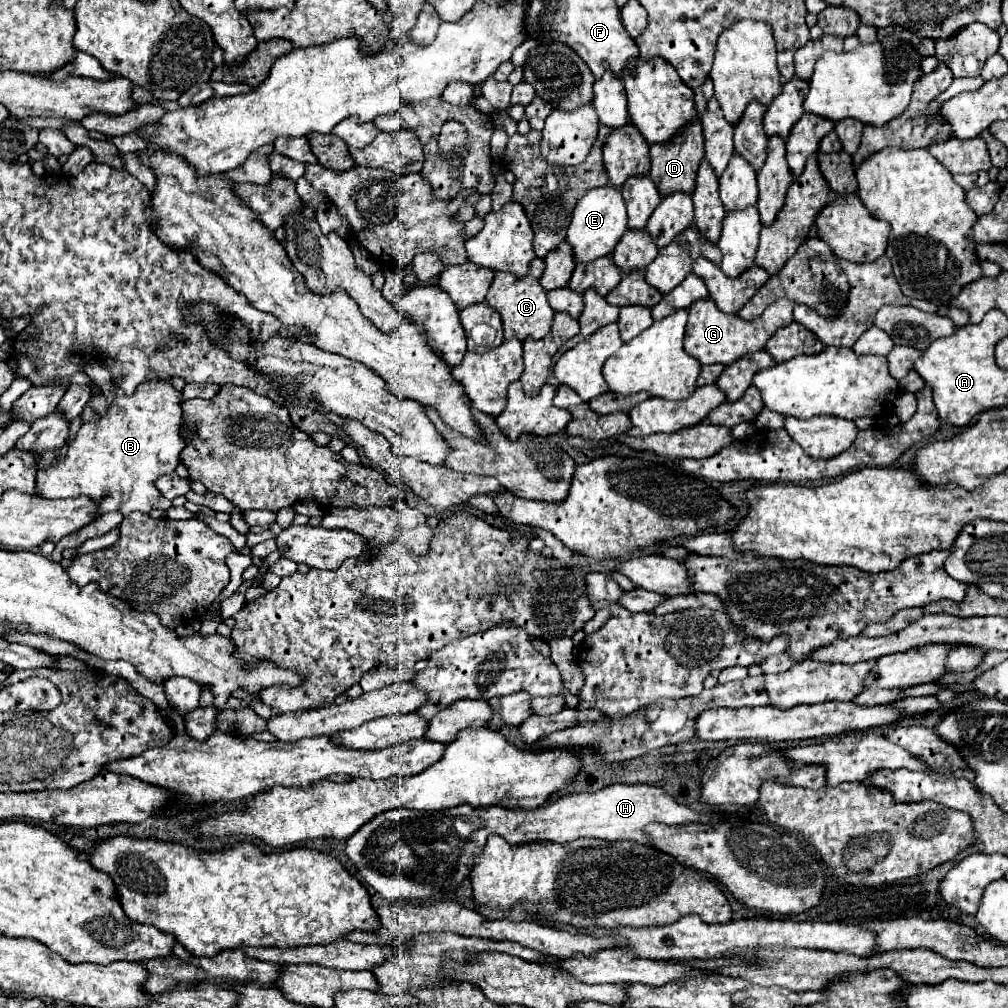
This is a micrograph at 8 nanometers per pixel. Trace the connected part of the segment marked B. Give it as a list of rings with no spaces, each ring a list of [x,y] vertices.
[[[157,378],[143,382],[131,396],[127,396],[121,388],[115,388],[115,400],[107,406],[107,414],[99,416],[97,422],[83,422],[79,432],[67,440],[67,454],[57,464],[37,472],[37,490],[41,496],[49,499],[54,496],[89,496],[93,500],[101,500],[101,512],[119,510],[125,516],[131,512],[151,512],[153,508],[169,510],[171,502],[157,494],[153,482],[177,468],[179,454],[187,446],[187,436],[195,436],[195,426],[185,424],[181,410],[181,392],[173,388],[171,380]]]

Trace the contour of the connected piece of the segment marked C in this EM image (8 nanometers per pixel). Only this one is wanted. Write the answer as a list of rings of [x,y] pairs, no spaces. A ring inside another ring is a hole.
[[[495,272],[493,284],[487,292],[487,304],[499,312],[501,322],[503,322],[503,330],[505,330],[505,340],[525,340],[525,338],[533,338],[533,340],[541,340],[553,322],[555,312],[551,310],[549,302],[547,302],[547,292],[541,288],[539,278],[515,278],[509,272]]]

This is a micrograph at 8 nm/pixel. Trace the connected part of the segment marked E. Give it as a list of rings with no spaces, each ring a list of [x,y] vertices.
[[[605,186],[589,190],[573,210],[573,218],[567,230],[567,244],[573,248],[575,262],[593,262],[601,256],[611,256],[619,240],[627,230],[627,210],[619,188]]]

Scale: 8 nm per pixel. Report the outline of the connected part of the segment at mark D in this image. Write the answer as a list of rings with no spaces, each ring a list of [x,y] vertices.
[[[699,122],[685,126],[669,144],[651,146],[651,172],[649,178],[655,182],[661,196],[669,196],[673,192],[693,194],[695,190],[695,176],[697,168],[703,160],[703,130]]]

